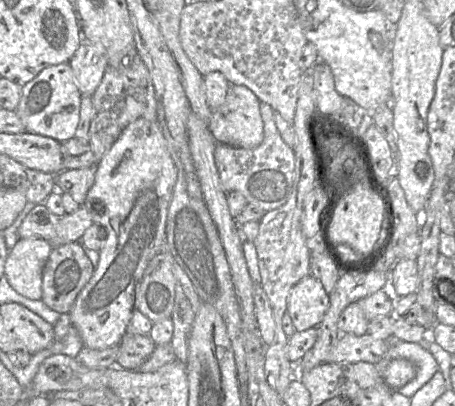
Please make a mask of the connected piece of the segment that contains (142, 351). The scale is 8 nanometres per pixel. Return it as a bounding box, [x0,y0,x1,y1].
[116,333,155,370]

